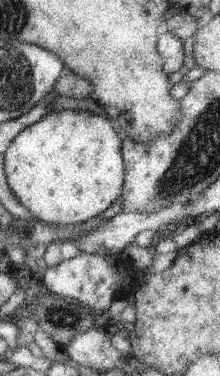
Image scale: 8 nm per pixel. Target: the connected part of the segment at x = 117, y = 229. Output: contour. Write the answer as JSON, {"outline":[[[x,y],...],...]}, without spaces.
{"outline":[[[171,205],[164,210],[160,210],[158,213],[122,211],[113,218],[102,222],[95,230],[87,234],[77,235],[73,241],[76,242],[76,245],[78,245],[82,252],[108,257],[115,253],[122,254],[126,247],[136,241],[136,237],[138,237],[142,231],[148,231],[148,229],[150,229],[155,232],[162,229],[171,229],[176,221],[182,220],[188,221],[189,223],[192,221],[192,219],[186,215],[186,207],[184,207],[184,205]]]}

